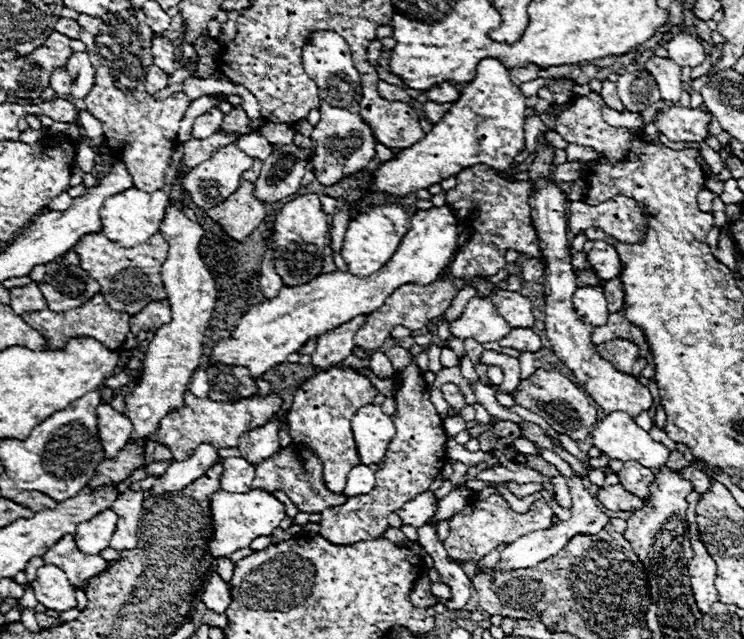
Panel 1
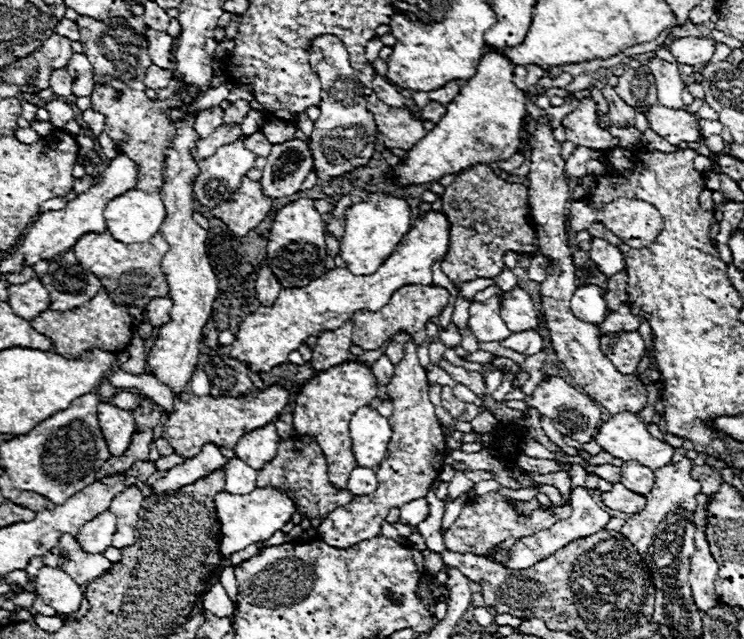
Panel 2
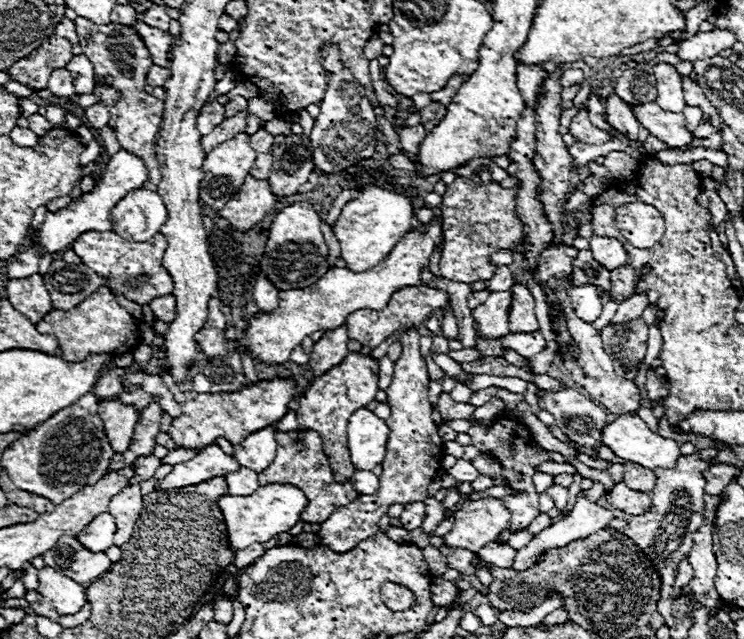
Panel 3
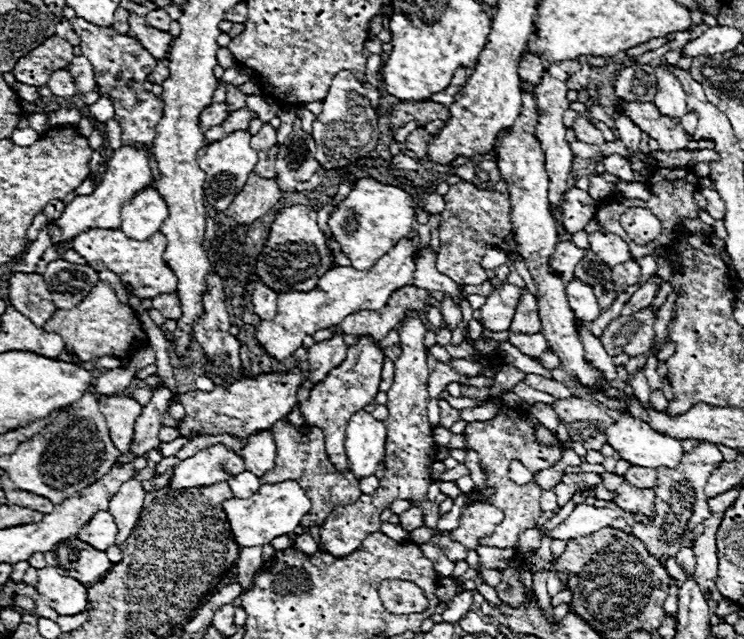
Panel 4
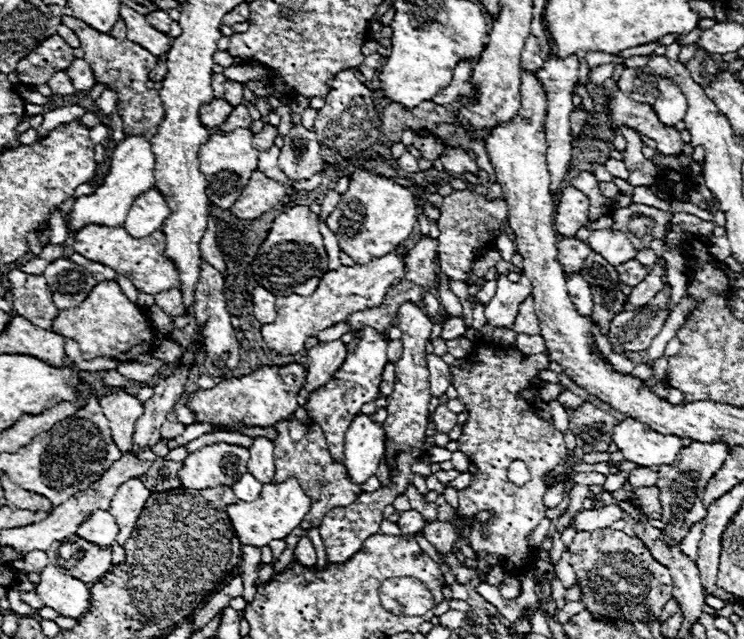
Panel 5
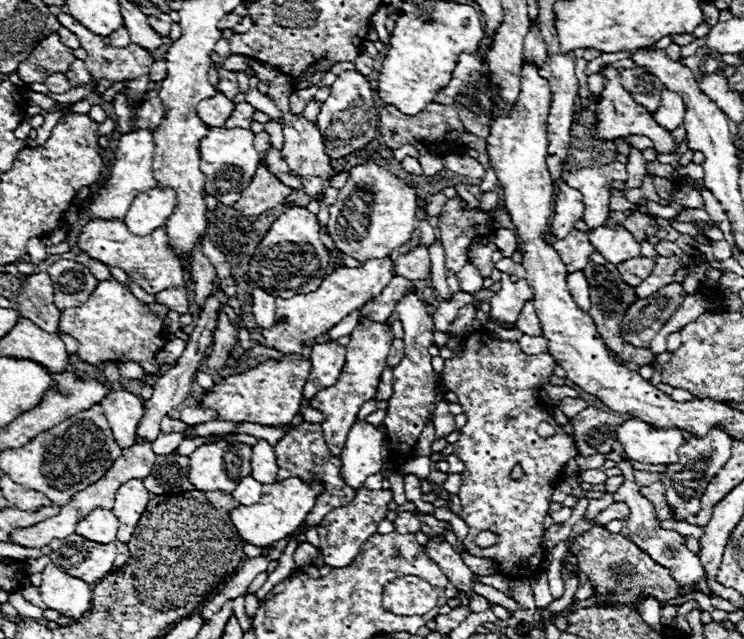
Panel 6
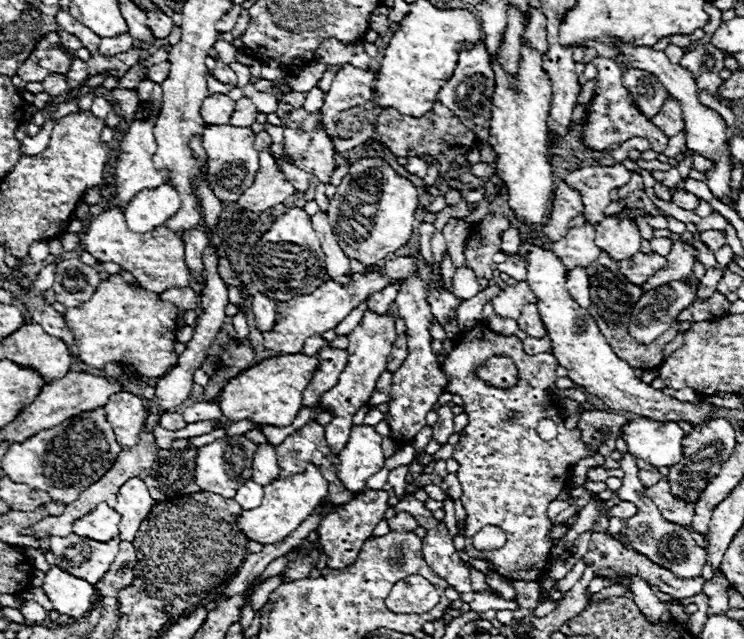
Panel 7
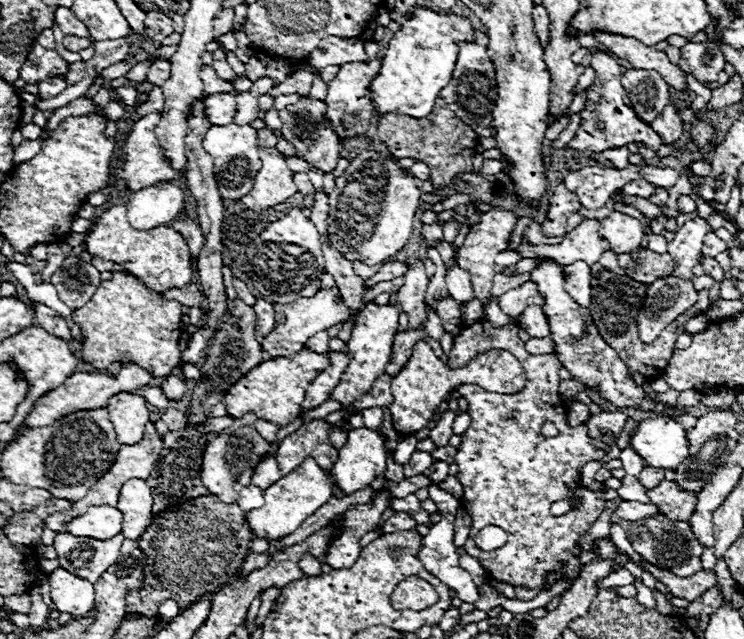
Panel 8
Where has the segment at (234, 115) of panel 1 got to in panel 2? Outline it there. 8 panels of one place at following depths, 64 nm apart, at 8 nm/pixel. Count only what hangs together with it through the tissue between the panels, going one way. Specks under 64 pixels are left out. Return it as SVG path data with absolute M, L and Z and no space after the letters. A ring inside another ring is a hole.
M238 100L238 102L230 104L230 108L226 110L224 122L226 124L242 124L244 118L246 118L246 114L248 114L248 110L250 110L248 102L246 100Z

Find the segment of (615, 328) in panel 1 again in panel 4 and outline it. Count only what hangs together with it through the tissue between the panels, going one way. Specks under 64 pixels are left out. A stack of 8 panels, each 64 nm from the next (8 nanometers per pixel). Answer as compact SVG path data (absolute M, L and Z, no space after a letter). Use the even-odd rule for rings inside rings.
M650 278L646 284L642 284L642 286L630 296L630 300L624 304L620 316L632 316L632 314L640 312L642 308L648 308L648 306L652 304L656 292L658 292L658 286L656 286L654 280Z

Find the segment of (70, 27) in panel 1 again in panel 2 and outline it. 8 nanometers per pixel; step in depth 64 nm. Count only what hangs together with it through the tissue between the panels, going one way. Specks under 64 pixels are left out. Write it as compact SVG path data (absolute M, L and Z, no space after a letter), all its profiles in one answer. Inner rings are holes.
M62 18L62 20L56 24L56 34L62 34L62 36L66 36L66 38L70 38L70 40L78 40L78 36L80 36L78 24L72 22L72 20L68 20L68 18Z

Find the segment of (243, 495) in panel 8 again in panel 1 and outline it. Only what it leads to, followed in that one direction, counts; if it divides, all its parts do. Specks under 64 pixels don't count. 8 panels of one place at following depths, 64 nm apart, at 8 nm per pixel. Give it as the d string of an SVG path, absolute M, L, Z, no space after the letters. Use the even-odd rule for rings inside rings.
M228 458L222 460L224 472L220 478L220 488L224 492L248 492L254 480L254 466L244 458Z

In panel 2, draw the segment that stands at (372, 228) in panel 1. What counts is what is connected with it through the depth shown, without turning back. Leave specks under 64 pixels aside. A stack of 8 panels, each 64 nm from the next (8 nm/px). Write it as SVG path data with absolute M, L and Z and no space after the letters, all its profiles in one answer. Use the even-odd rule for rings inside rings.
M370 194L366 202L354 204L346 212L346 228L340 240L340 256L352 274L372 274L394 252L402 236L412 228L410 206L394 196Z

